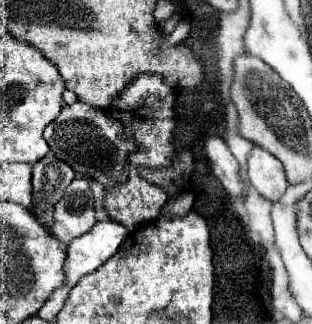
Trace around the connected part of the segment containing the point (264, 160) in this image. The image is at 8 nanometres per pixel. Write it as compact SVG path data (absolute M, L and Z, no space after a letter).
M254 146L248 156L248 180L260 196L272 202L280 198L288 186L288 180L278 158L266 154L266 150L258 146Z

